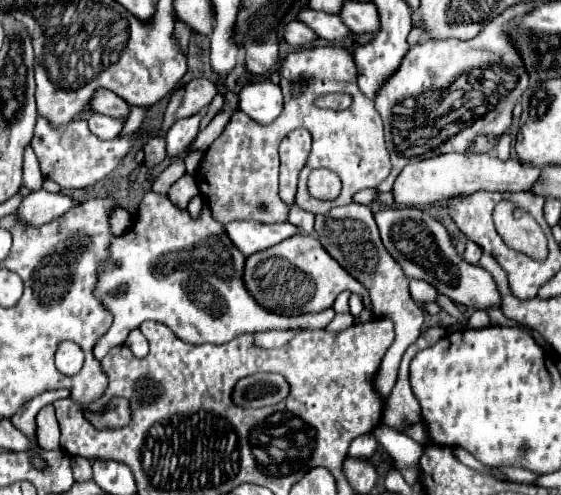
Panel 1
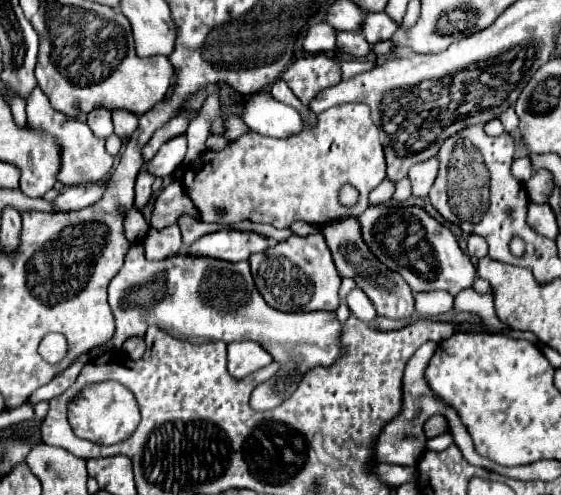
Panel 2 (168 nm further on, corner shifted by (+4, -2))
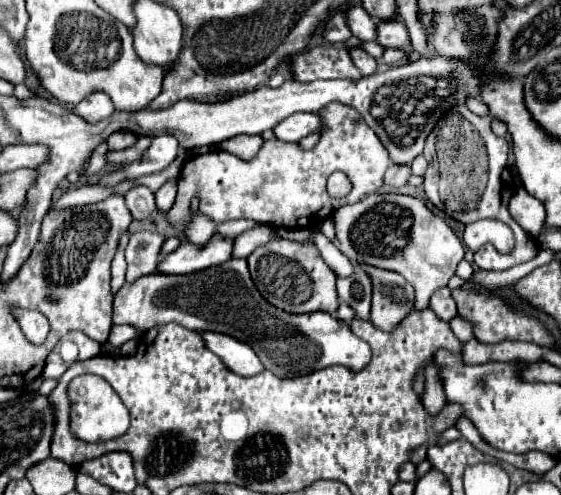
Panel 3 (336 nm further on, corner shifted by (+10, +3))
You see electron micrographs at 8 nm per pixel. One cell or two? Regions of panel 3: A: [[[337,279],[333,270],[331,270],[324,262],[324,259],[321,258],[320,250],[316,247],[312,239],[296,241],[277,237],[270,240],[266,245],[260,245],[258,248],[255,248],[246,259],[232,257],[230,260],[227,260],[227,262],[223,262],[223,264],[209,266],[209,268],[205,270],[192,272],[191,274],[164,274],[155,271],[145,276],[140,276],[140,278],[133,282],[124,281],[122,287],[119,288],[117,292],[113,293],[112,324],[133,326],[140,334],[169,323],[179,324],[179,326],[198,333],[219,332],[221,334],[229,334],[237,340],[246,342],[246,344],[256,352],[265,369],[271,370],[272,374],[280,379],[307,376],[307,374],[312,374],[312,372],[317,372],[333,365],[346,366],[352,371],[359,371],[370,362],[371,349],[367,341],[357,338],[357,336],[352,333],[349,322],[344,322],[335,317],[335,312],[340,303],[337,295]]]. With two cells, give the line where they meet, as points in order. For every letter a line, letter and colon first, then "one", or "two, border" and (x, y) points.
A: two, border (246, 259), (246, 265), (255, 288), (272, 305), (292, 313), (323, 310), (334, 315)

